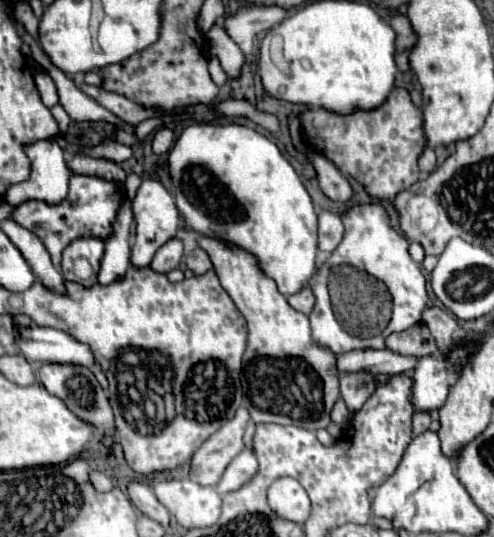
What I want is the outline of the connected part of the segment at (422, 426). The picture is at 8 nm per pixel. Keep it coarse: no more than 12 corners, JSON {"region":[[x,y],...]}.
{"region":[[415,411],[413,437],[427,431],[431,415],[427,411]]}

